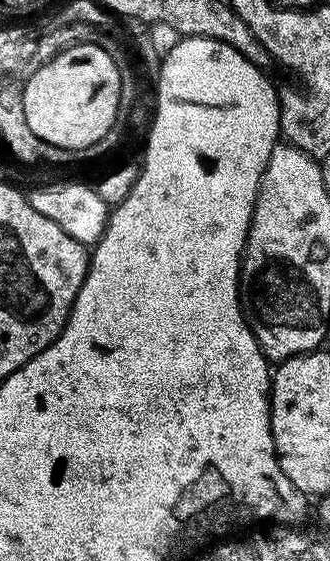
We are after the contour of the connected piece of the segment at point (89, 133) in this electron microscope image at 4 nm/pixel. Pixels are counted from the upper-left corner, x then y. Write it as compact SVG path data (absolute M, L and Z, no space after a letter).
M72 43L51 61L44 61L26 78L23 98L25 120L40 139L45 139L45 143L53 143L53 147L78 151L97 144L111 133L111 128L116 128L118 99L121 98L121 75L109 51L90 43Z

